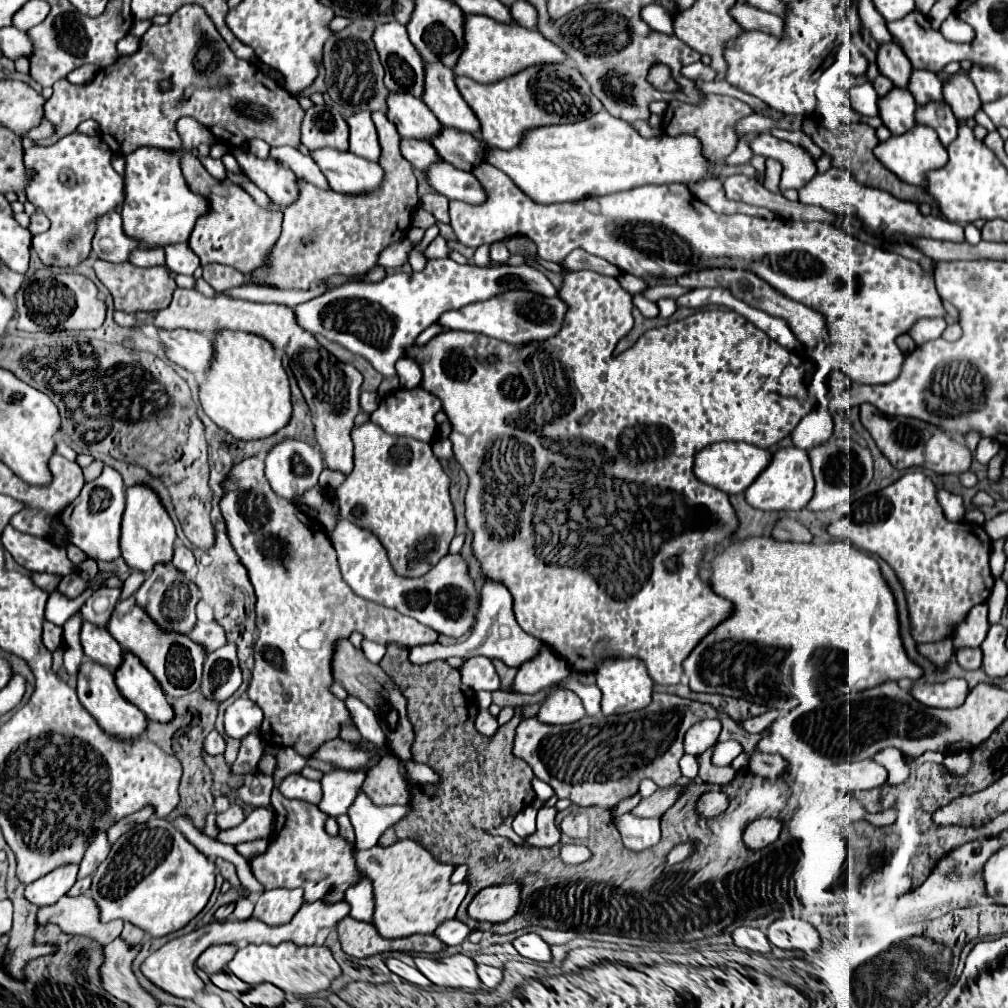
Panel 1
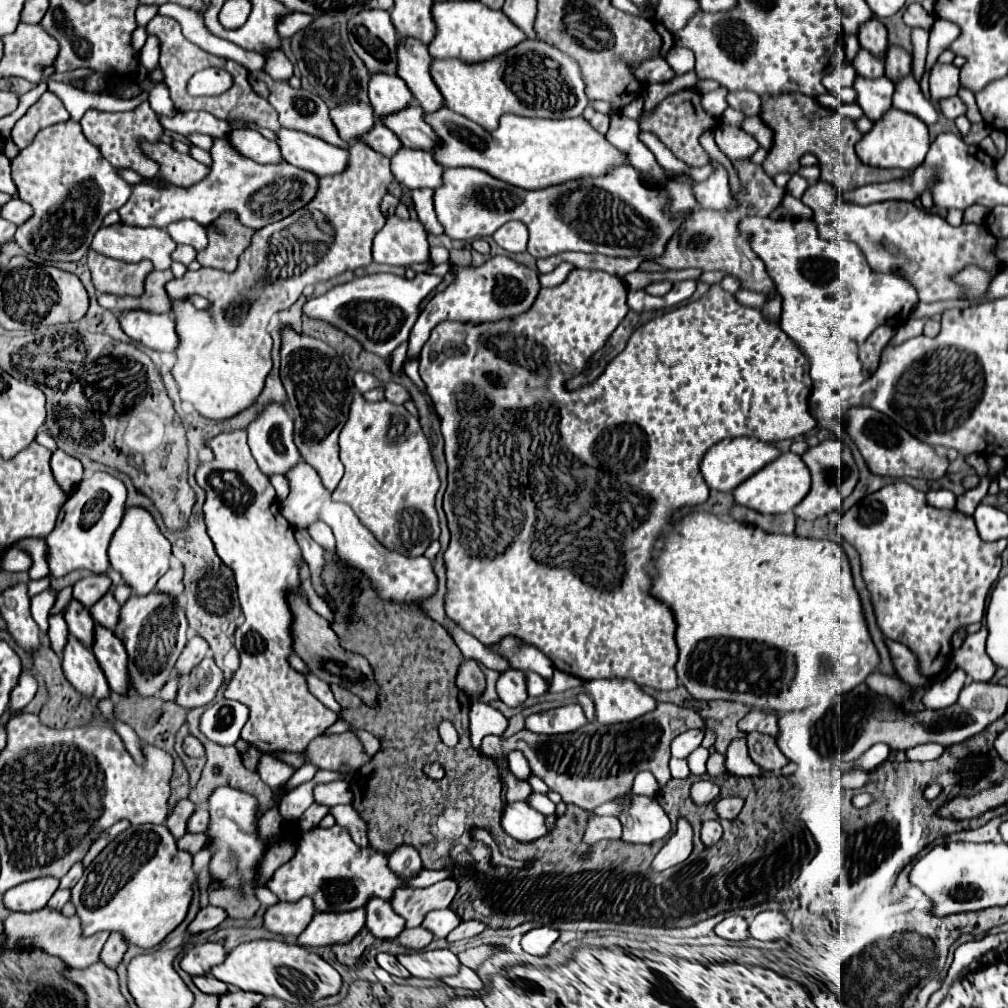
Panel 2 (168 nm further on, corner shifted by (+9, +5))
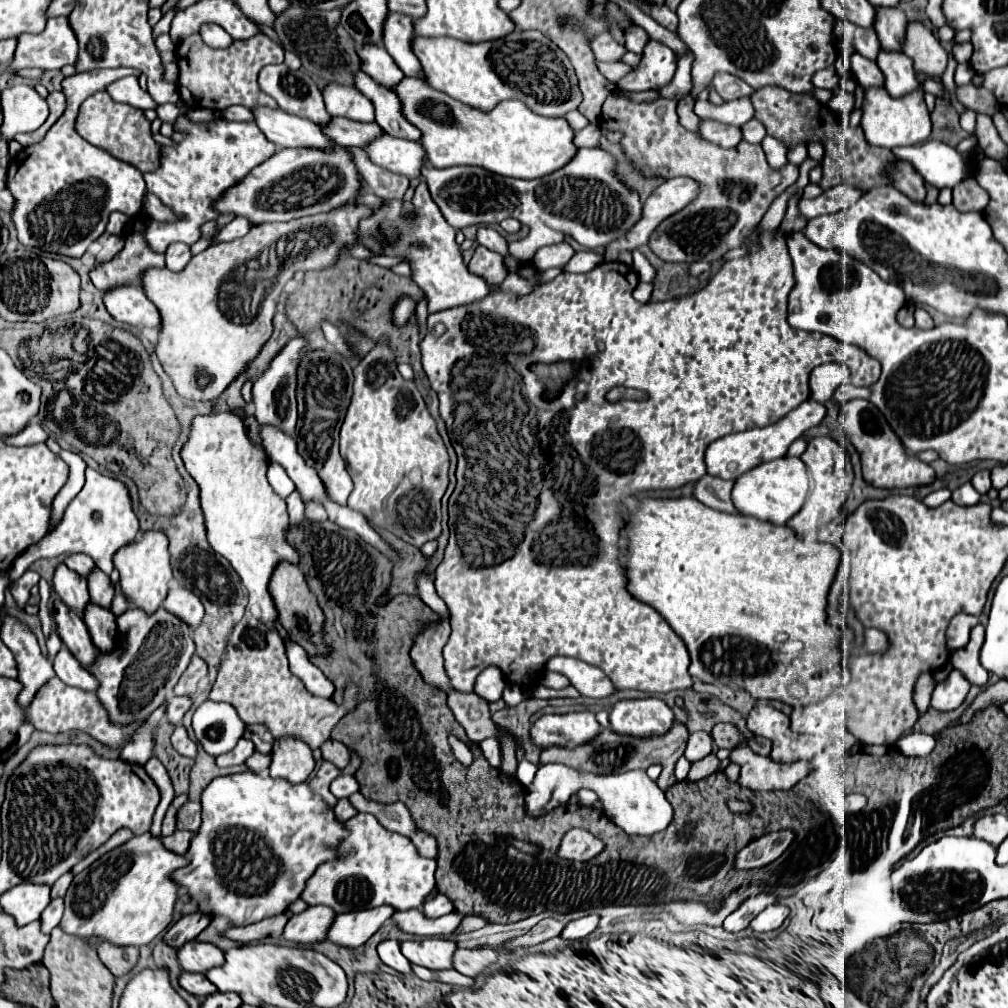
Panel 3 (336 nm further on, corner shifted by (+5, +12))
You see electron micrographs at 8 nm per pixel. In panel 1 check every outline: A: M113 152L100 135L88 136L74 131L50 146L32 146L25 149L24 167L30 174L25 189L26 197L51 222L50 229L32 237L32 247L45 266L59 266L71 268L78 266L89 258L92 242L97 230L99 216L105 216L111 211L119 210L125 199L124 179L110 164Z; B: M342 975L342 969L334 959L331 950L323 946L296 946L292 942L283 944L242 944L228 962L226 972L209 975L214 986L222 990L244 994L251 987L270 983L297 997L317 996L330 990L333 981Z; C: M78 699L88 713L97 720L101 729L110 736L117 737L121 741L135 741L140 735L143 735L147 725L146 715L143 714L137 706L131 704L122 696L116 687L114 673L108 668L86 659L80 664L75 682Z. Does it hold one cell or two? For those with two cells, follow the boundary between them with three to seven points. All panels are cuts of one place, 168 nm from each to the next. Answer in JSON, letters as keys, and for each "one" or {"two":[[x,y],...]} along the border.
{"A":"one","B":{"two":[[226,972],[233,973],[251,986]]},"C":"one"}

